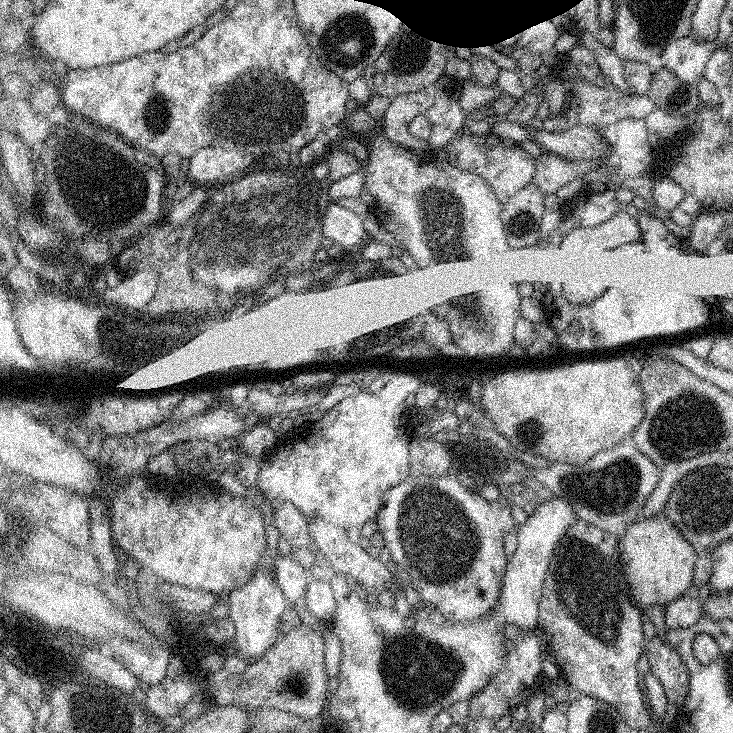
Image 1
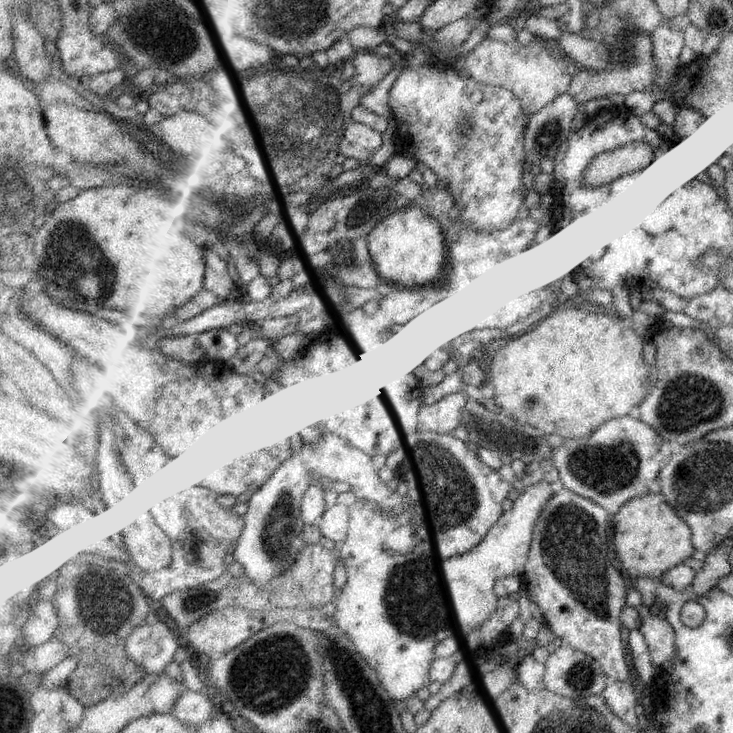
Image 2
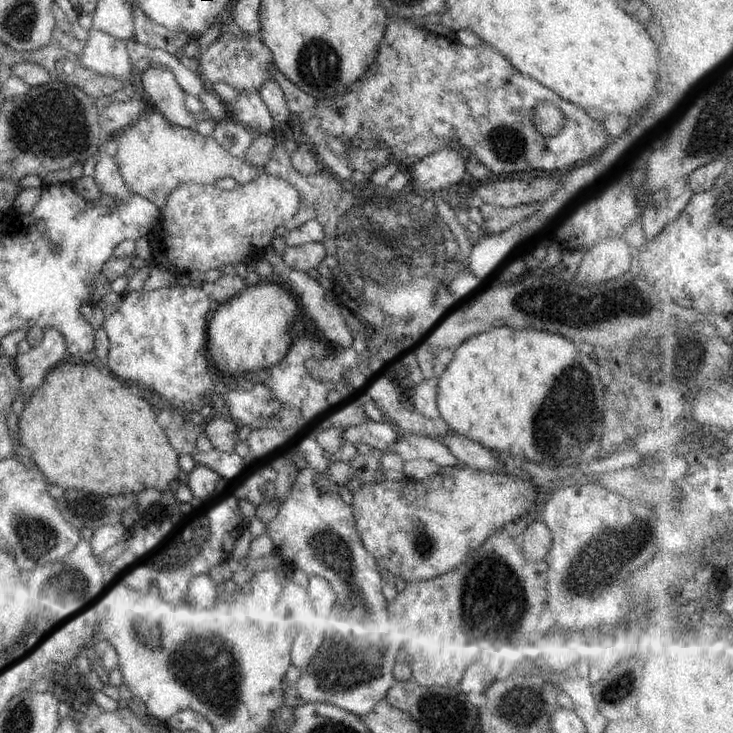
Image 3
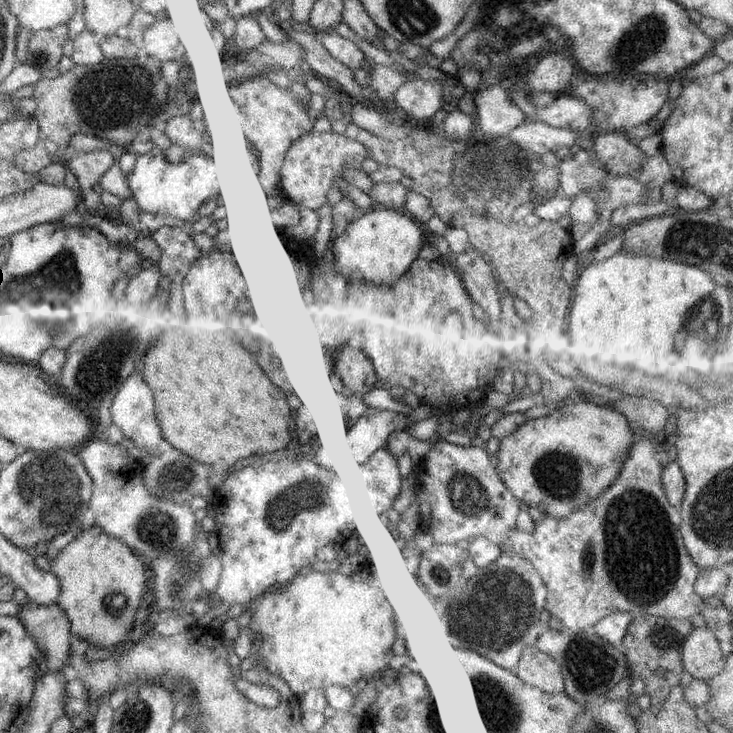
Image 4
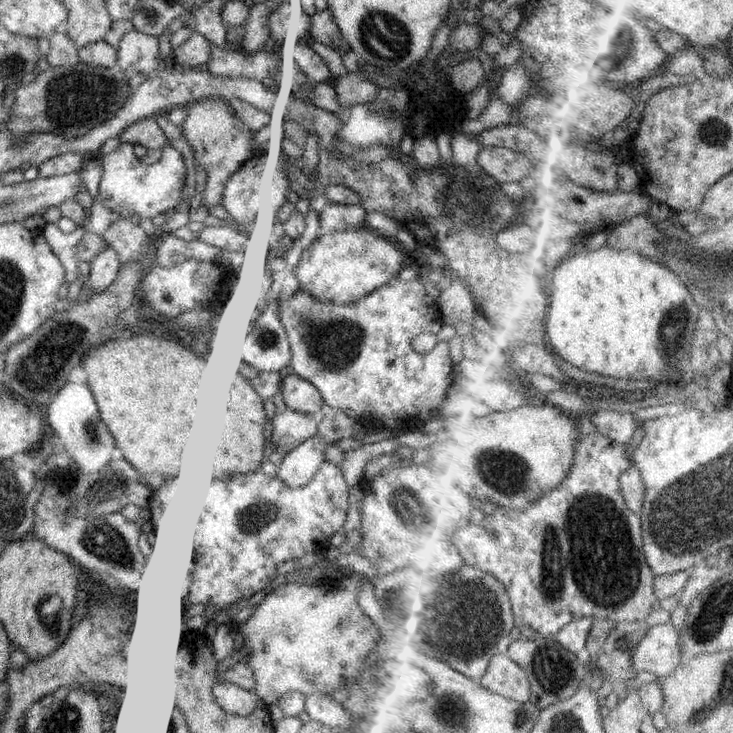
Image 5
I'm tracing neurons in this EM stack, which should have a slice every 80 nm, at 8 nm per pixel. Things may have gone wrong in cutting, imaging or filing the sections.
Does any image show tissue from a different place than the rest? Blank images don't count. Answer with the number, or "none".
none

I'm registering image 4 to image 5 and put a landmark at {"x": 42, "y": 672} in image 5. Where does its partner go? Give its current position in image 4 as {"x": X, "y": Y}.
{"x": 109, "y": 673}

